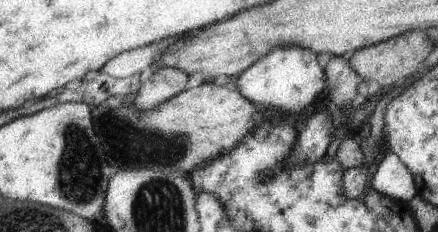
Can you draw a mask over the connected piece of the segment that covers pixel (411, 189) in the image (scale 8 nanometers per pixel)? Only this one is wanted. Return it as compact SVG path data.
M384 150L369 184L371 189L396 201L407 202L417 194L410 169L389 150Z

